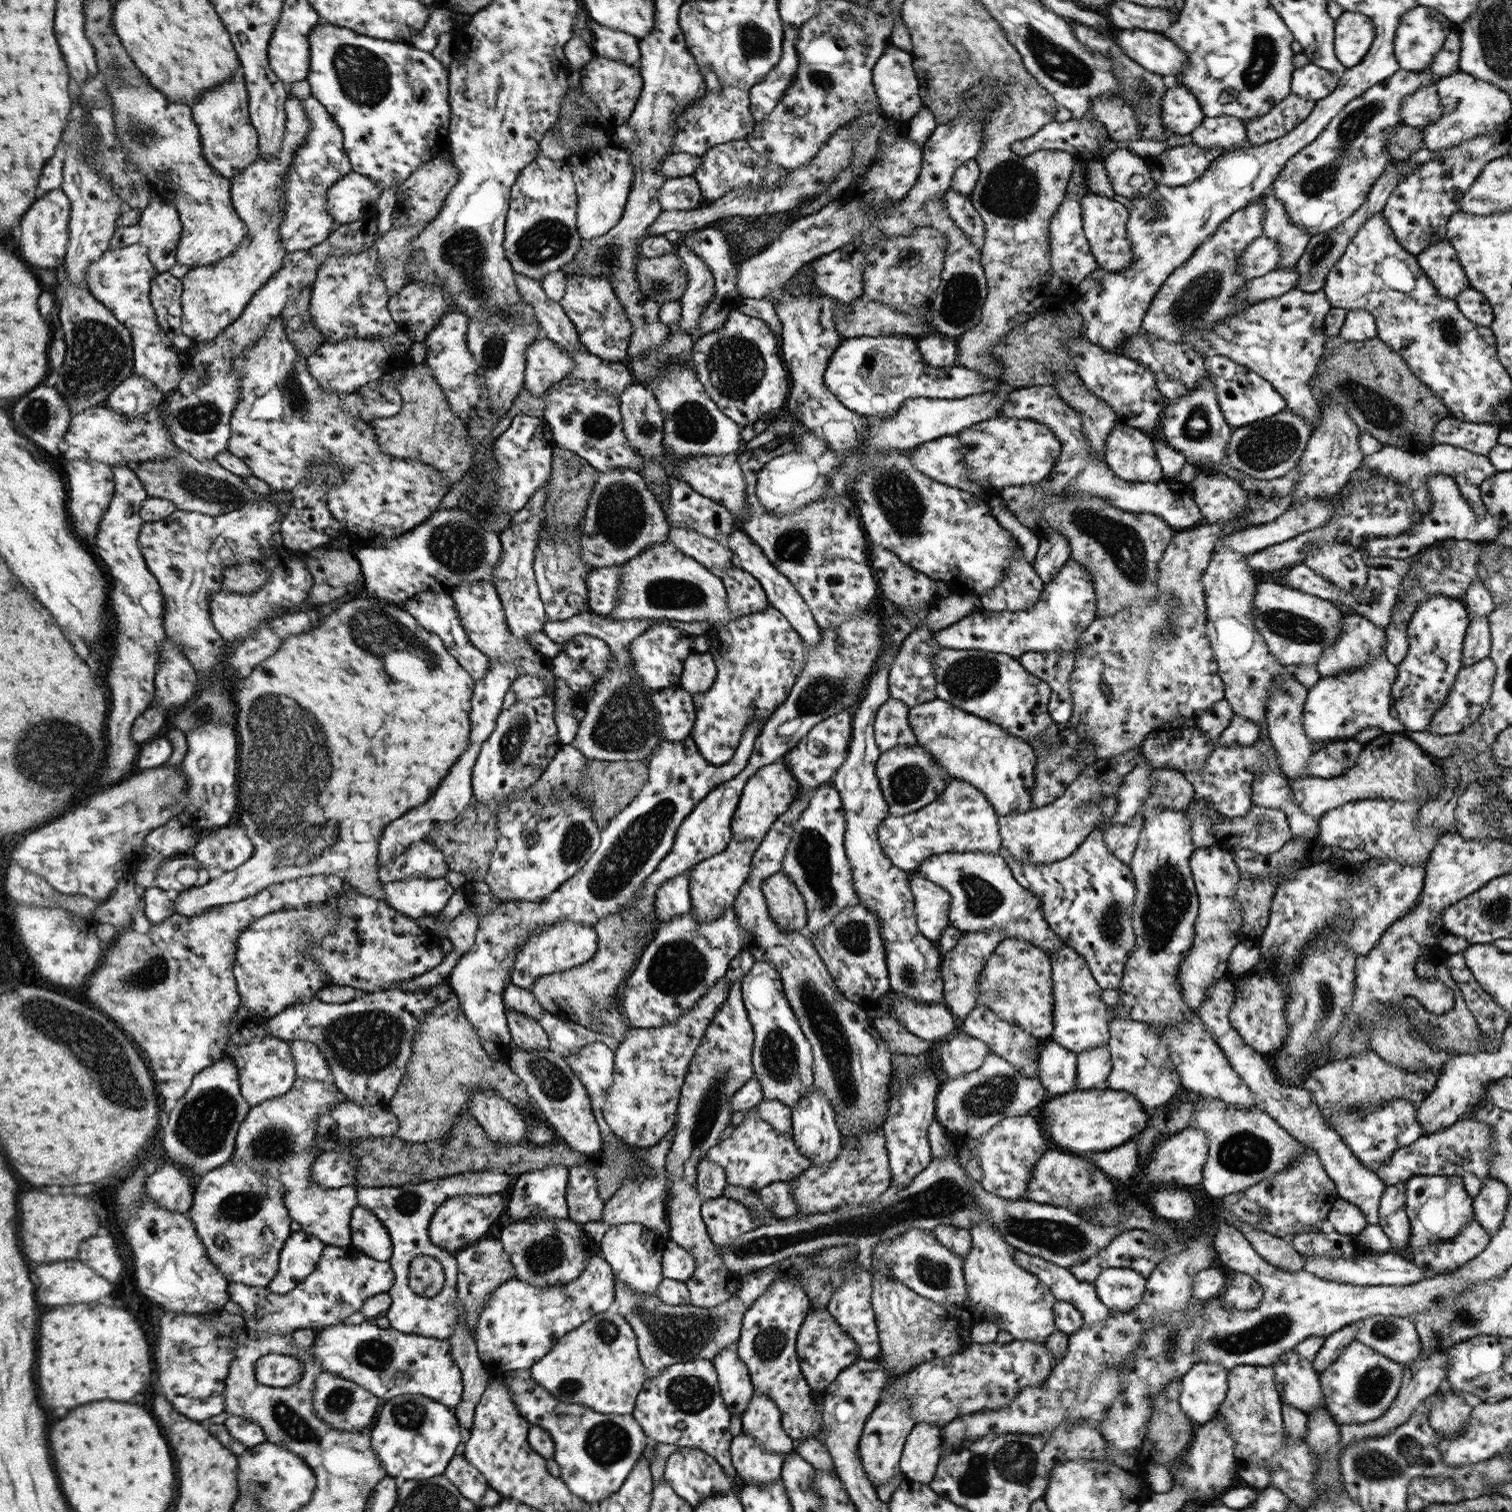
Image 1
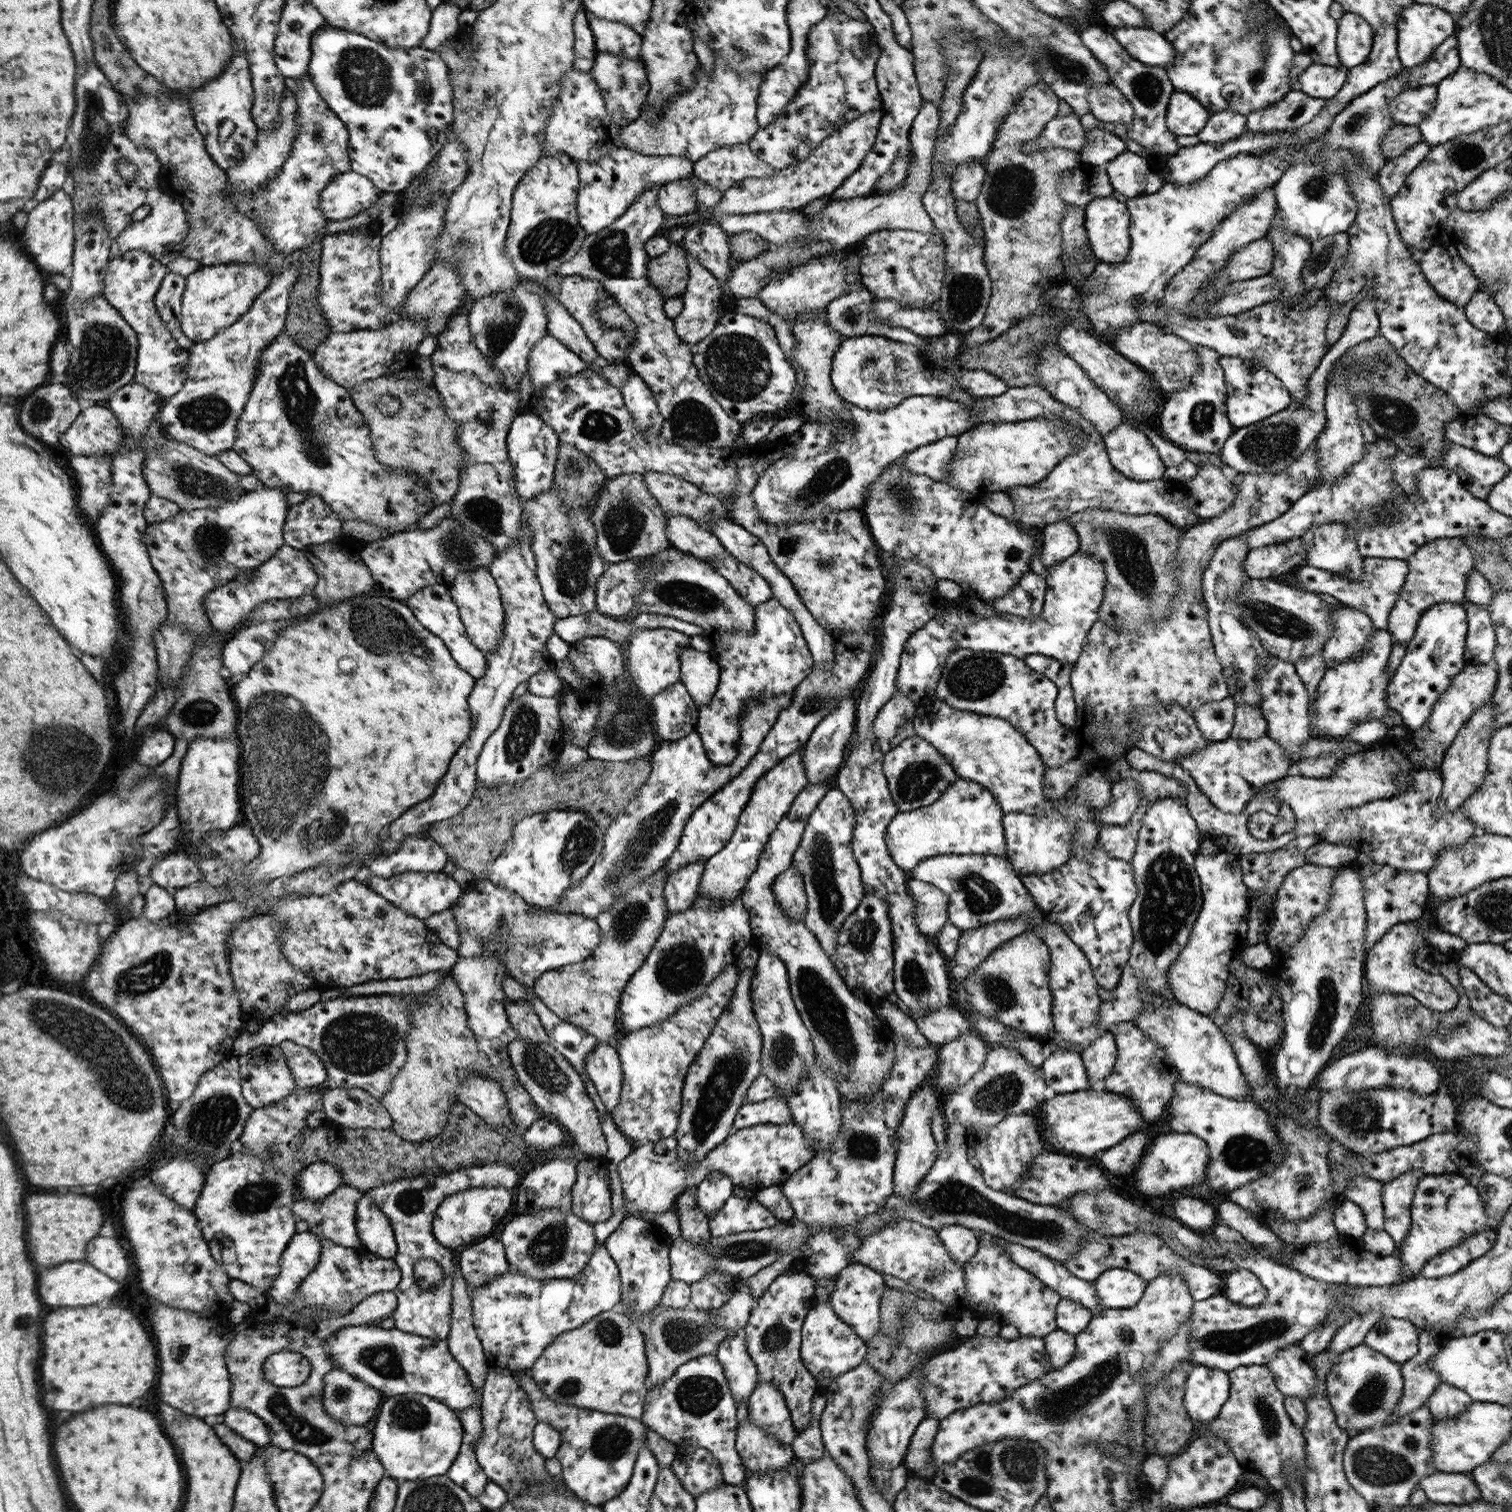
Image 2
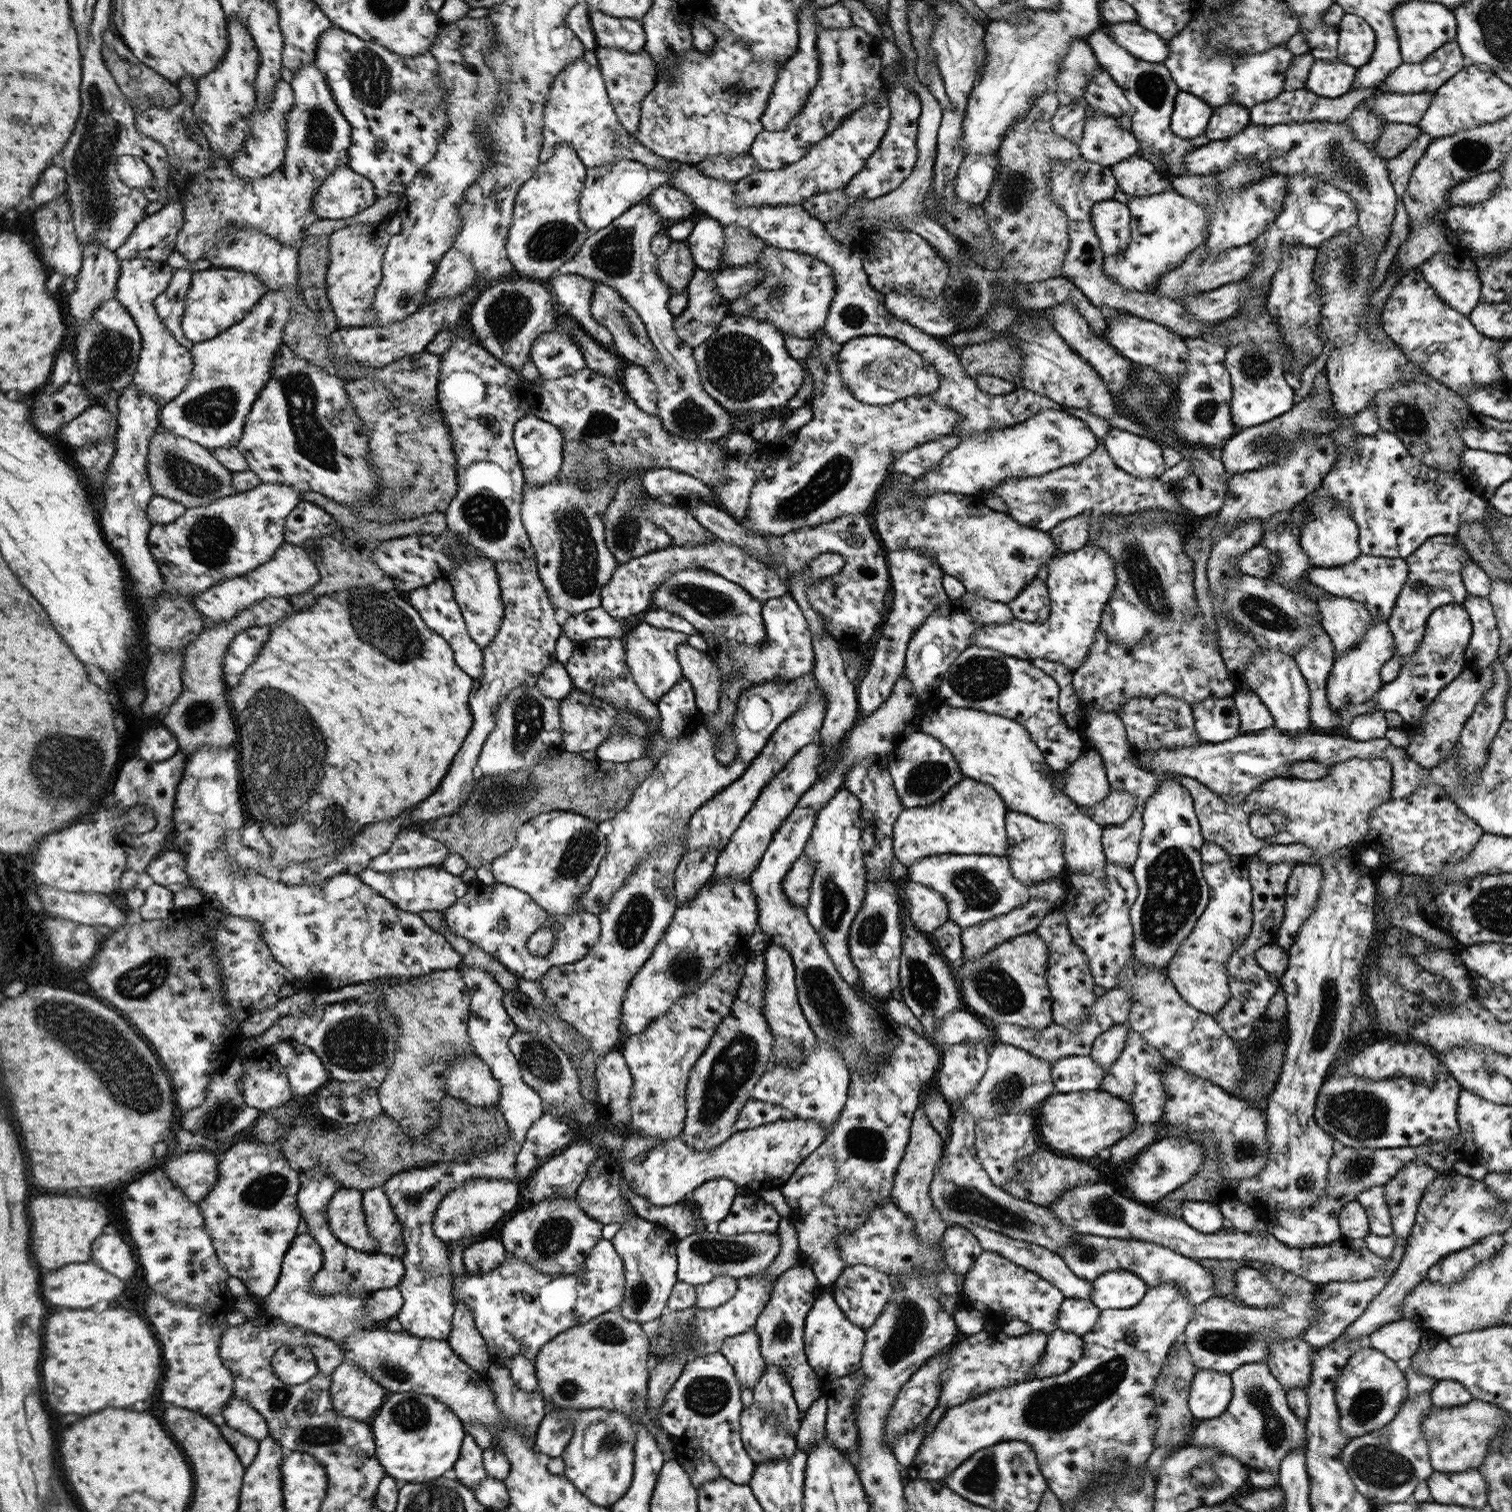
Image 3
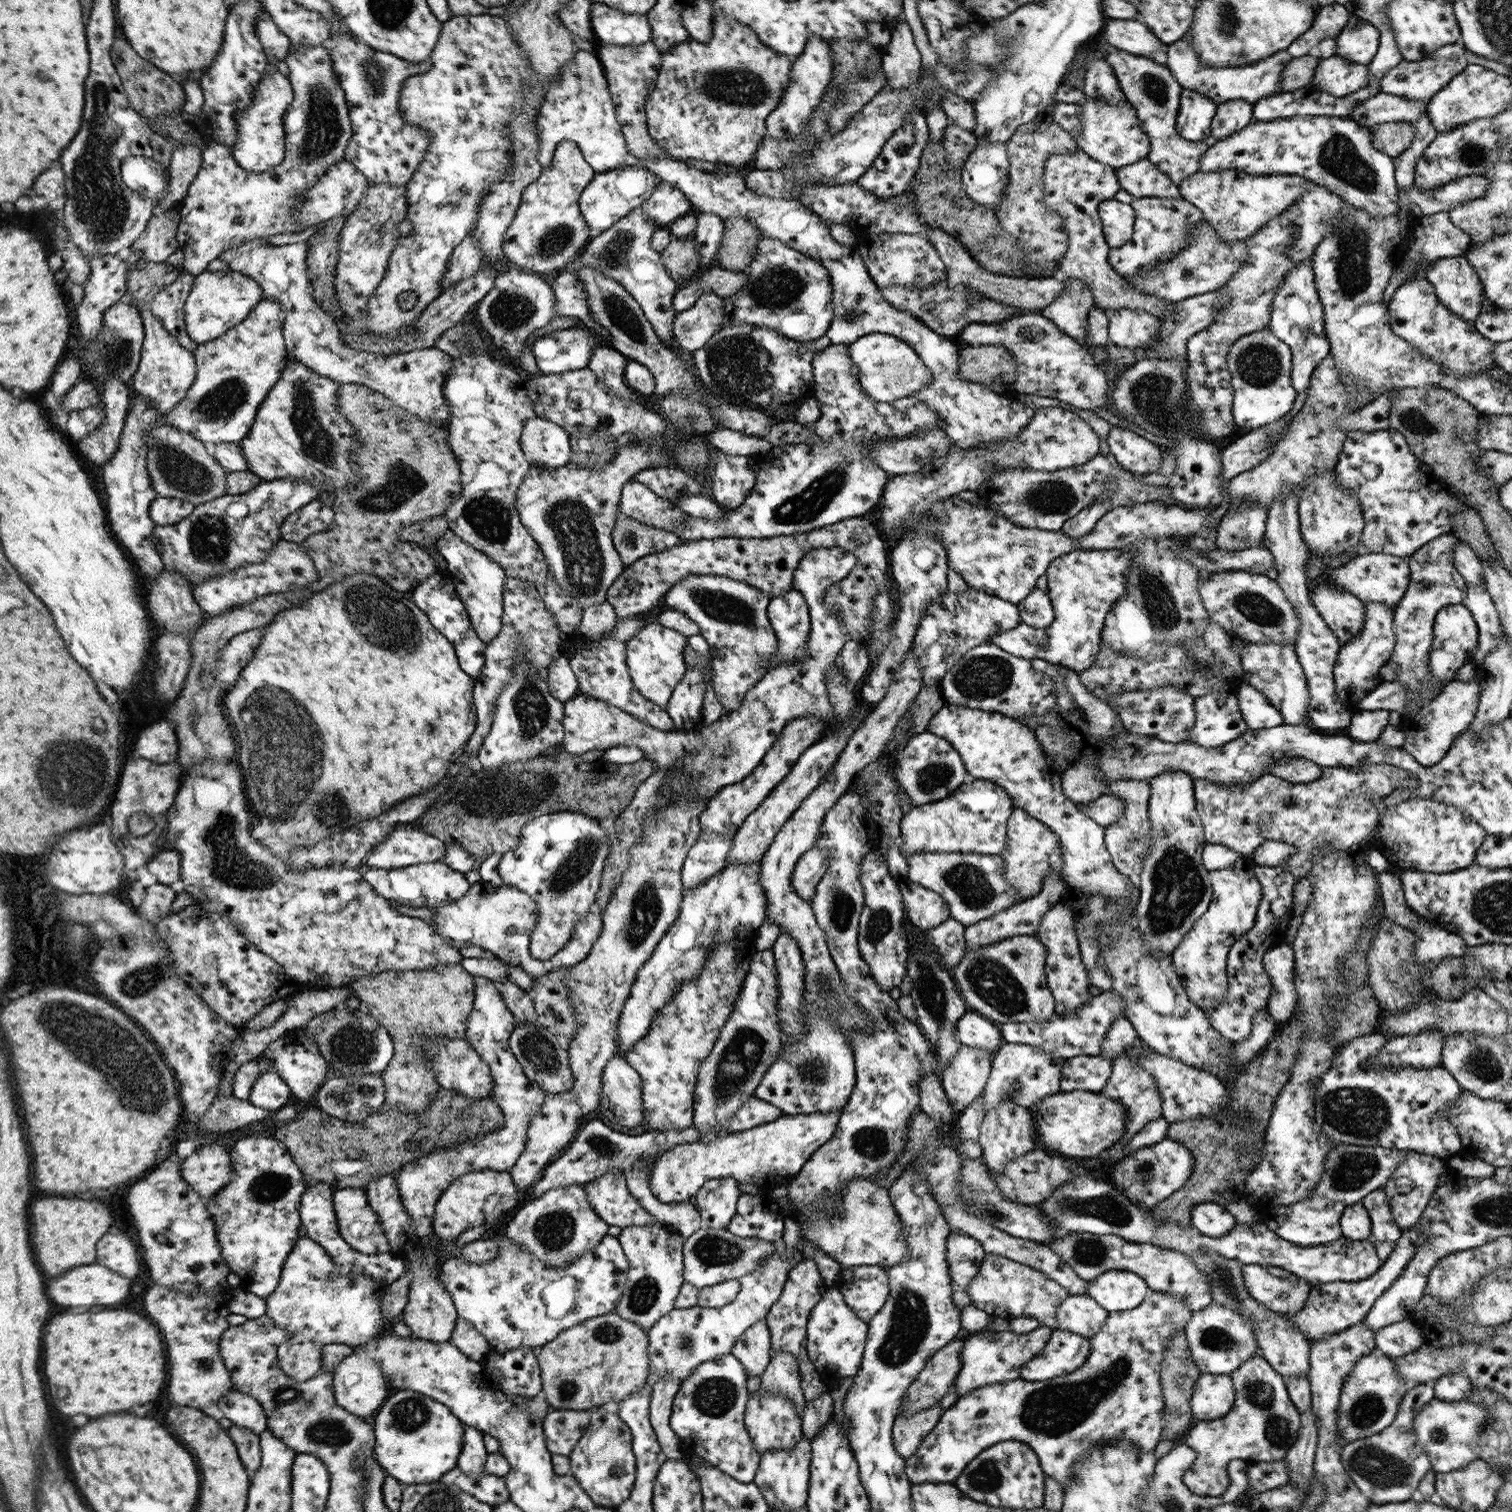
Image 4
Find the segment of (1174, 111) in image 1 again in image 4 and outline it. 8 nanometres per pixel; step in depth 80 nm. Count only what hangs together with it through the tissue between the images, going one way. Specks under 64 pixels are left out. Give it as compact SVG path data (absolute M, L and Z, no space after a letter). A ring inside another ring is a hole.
M1183 89L1176 118L1176 131L1180 137L1192 142L1203 142L1212 137L1211 124L1218 105L1195 90Z

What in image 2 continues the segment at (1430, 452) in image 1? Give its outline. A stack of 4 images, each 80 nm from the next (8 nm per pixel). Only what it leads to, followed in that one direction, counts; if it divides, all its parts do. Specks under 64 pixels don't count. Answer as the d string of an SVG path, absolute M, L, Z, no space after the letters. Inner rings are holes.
M1452 443L1441 456L1441 466L1453 470L1472 496L1485 500L1491 486L1500 482L1510 470L1496 456L1488 456L1471 448ZM1398 449L1391 456L1391 471L1394 480L1407 492L1407 494L1415 494L1418 487L1415 483L1414 474L1424 470L1424 468L1432 468L1433 460L1426 457L1410 456L1403 450Z

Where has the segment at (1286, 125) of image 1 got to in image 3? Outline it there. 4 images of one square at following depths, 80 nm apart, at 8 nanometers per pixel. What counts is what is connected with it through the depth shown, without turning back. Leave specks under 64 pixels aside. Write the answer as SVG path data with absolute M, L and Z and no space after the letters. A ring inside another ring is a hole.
M1371 86L1370 88L1359 88L1358 90L1348 91L1338 98L1328 98L1326 96L1318 96L1315 92L1310 92L1307 88L1291 91L1284 90L1276 98L1251 107L1249 111L1250 125L1276 126L1312 121L1340 123L1352 114L1362 100L1366 100L1369 96L1374 95L1376 91L1378 91L1378 87Z

